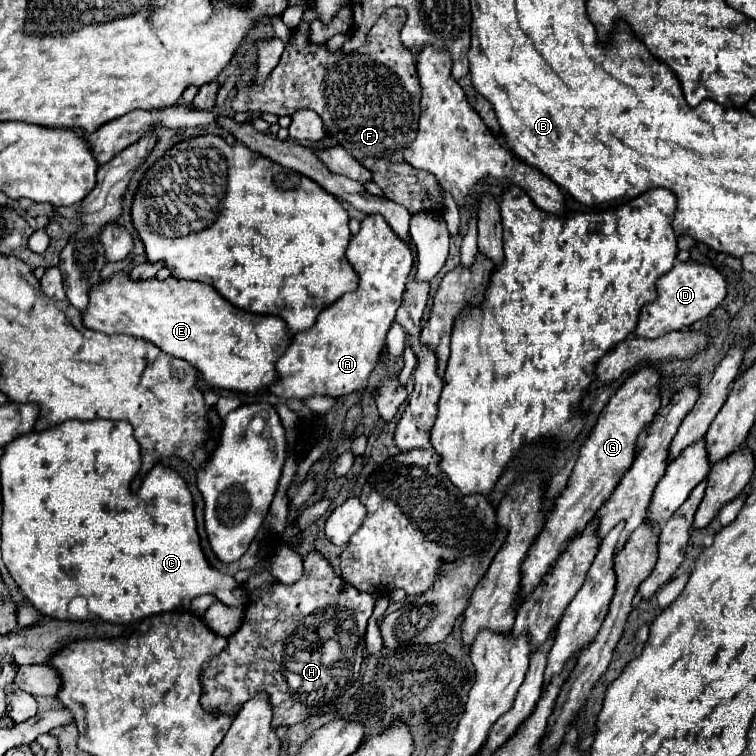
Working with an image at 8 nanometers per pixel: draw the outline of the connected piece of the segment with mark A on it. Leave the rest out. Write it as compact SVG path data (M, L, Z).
M370 214L362 220L360 232L350 238L346 256L360 276L358 290L344 294L320 312L312 328L292 338L288 350L276 360L276 374L280 378L268 388L274 396L302 400L320 394L338 398L366 388L370 372L376 368L386 344L390 324L402 304L414 256L410 244L398 238L380 214Z

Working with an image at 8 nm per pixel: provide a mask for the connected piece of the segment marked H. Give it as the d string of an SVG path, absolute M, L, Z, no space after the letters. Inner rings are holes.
M310 550L310 552L304 556L304 572L302 572L302 578L300 578L298 582L290 584L290 586L284 586L282 582L274 582L274 584L270 584L270 586L262 586L262 588L254 590L254 600L252 600L252 604L250 604L250 606L246 608L246 612L244 612L242 626L240 626L232 636L228 636L228 646L226 646L220 654L216 654L216 656L212 656L212 658L208 658L208 660L204 662L204 666L202 666L202 674L204 674L204 676L202 676L202 698L200 698L200 700L202 700L202 708L204 708L206 712L214 712L214 708L216 708L220 714L236 716L244 702L248 702L250 698L254 698L254 696L260 694L260 692L266 692L266 694L268 694L268 700L270 700L270 706L272 706L272 726L274 726L274 728L278 728L278 726L292 726L292 724L296 724L296 722L300 722L300 720L304 720L304 718L308 718L308 716L312 716L312 714L326 712L326 710L330 710L332 706L338 708L340 698L346 694L346 688L350 688L350 680L352 680L352 684L354 684L354 678L356 678L358 672L360 672L360 664L362 664L364 648L366 648L366 644L364 644L366 622L368 622L368 618L372 616L374 604L376 604L376 598L374 598L372 594L358 592L352 584L344 582L340 576L334 574L330 562L328 562L320 552Z

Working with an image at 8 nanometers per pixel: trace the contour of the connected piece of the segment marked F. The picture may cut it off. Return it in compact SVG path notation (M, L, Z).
M390 8L386 10L372 30L366 36L364 46L354 52L334 50L330 52L326 44L312 44L310 42L310 24L300 22L290 36L290 42L284 48L284 54L278 66L270 72L264 82L256 84L256 66L248 68L236 82L236 96L232 100L232 108L236 112L272 112L276 116L292 116L296 108L310 108L314 110L328 134L340 142L362 166L372 170L374 182L382 188L382 192L394 200L396 204L406 206L412 214L422 210L432 210L436 214L442 212L442 194L436 178L430 172L416 170L402 158L402 148L406 148L418 130L418 114L420 114L420 84L416 78L414 68L414 54L402 44L400 30L406 22L404 8Z

